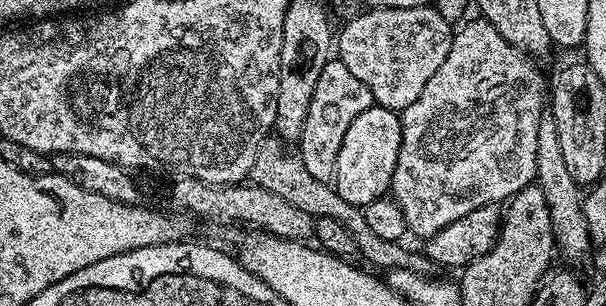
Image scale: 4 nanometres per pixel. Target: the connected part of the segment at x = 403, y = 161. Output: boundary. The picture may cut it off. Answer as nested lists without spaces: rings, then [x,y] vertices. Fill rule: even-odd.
[[[467,19],[462,22],[454,30],[454,37],[452,39],[452,50],[449,51],[449,55],[446,55],[444,63],[441,67],[437,68],[434,72],[433,77],[429,79],[429,83],[425,85],[421,90],[421,95],[417,96],[417,99],[413,103],[409,104],[409,107],[401,112],[401,151],[397,155],[397,167],[393,171],[393,179],[391,180],[391,187],[389,190],[390,196],[394,197],[397,204],[401,207],[401,215],[405,215],[405,223],[407,224],[408,230],[412,234],[416,233],[420,239],[426,239],[437,235],[437,231],[441,231],[443,227],[449,227],[449,223],[453,223],[453,219],[461,219],[461,215],[469,215],[469,211],[477,211],[477,207],[482,205],[493,205],[496,203],[506,202],[508,199],[515,196],[515,194],[520,193],[522,189],[527,188],[528,185],[532,184],[536,180],[535,172],[537,171],[537,129],[541,123],[541,119],[545,116],[545,109],[543,109],[543,103],[545,107],[545,102],[549,97],[549,81],[543,78],[543,73],[538,69],[536,62],[532,58],[528,57],[527,54],[523,53],[517,47],[513,47],[504,39],[501,34],[497,31],[497,27],[493,27],[489,22],[482,19],[476,19],[476,21],[471,21],[472,19]]]

